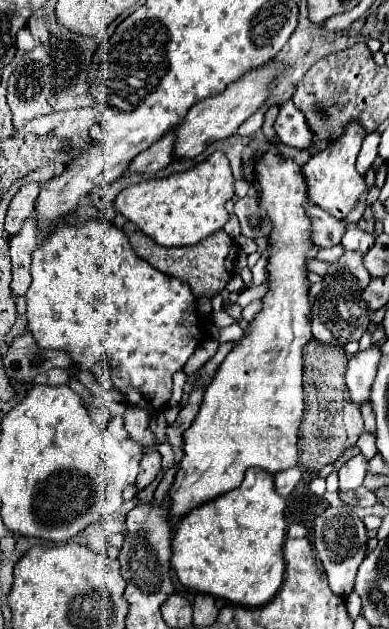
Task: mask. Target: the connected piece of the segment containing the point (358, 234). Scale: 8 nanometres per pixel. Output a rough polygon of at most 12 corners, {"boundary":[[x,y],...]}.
{"boundary":[[355,223],[347,227],[341,243],[347,251],[367,253],[373,235]]}

